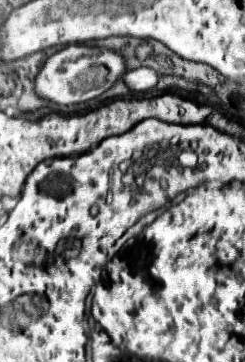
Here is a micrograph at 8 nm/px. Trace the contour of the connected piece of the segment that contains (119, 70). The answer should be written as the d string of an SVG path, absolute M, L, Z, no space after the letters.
M68 45L46 59L40 73L34 79L34 91L40 99L52 101L56 105L76 105L90 101L94 97L100 97L106 89L112 87L112 81L116 81L124 73L124 59L110 51L100 47L88 47L88 45Z

